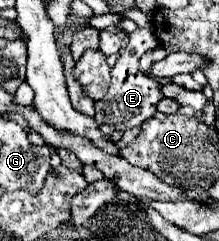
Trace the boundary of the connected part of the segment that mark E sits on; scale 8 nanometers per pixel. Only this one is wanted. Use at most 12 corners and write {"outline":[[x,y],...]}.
{"outline":[[137,28],[96,102],[94,120],[130,130],[156,114],[162,84],[139,59],[159,44]]}

